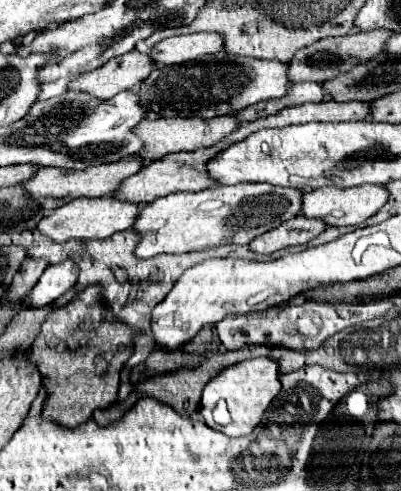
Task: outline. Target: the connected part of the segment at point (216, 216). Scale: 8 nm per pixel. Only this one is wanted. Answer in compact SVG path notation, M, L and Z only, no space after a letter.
M237 184L213 186L199 192L177 192L145 204L133 222L139 236L135 248L137 258L153 258L157 254L185 254L223 244L249 244L263 232L295 218L299 214L301 190L279 188L271 184Z

